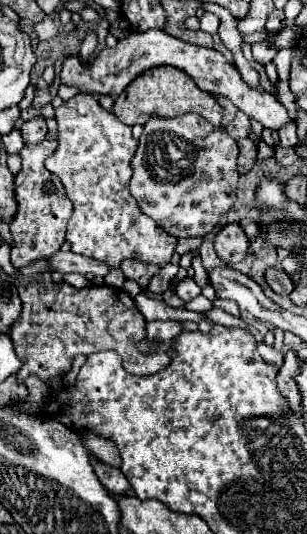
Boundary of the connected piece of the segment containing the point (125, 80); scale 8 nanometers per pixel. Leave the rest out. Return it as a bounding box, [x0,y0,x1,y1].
[61,30,291,130]

